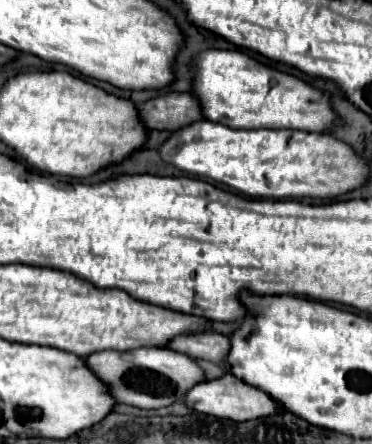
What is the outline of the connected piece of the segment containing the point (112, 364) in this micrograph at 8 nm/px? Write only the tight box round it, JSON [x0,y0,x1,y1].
[84,346,204,408]

